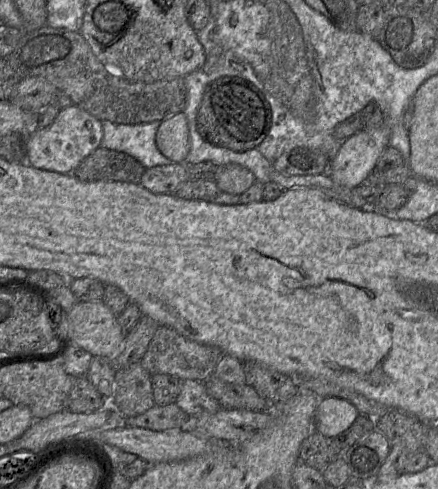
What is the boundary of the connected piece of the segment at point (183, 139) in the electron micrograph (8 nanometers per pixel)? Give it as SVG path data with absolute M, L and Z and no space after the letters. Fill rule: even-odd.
M184 112L162 120L156 133L156 145L172 162L185 161L190 151L190 136Z

